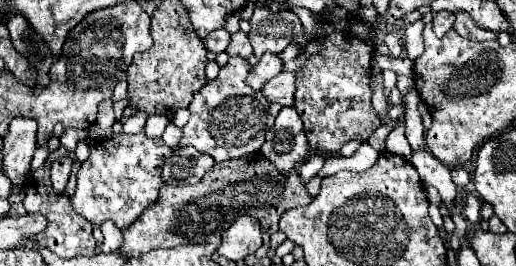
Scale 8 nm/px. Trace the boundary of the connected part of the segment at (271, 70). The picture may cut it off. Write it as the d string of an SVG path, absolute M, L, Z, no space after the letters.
M266 53L264 57L260 57L260 61L252 67L246 83L254 89L254 91L262 91L262 85L266 81L270 81L276 73L282 73L282 67L284 67L284 61L274 55L274 53Z

